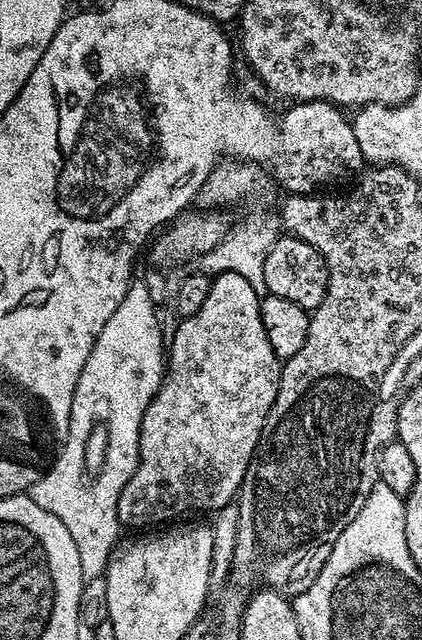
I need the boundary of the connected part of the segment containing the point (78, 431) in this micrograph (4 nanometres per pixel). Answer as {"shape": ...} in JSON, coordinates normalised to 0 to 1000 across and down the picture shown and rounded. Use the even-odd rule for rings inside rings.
{"shape":[[[367,416],[351,419],[341,428],[341,444],[332,434],[315,436],[299,453],[299,466],[280,472],[280,484],[261,491],[261,503],[242,509],[242,522],[232,522],[232,534],[223,534],[223,547],[213,547],[213,559],[204,559],[204,572],[194,572],[194,584],[180,598],[152,702],[133,711],[133,720],[123,730],[95,750],[83,752],[71,764],[76,781],[90,784],[100,797],[128,803],[128,809],[137,809],[137,816],[147,816],[147,822],[166,828],[166,841],[175,841],[175,853],[185,853],[185,872],[194,877],[194,897],[201,908],[244,902],[256,891],[256,875],[287,842],[289,820],[280,809],[280,778],[299,753],[308,753],[332,720],[332,673],[336,672],[336,650],[346,647],[346,634],[355,634],[365,616],[393,594],[393,525],[379,520],[370,475],[384,473],[396,463],[400,467],[403,444],[398,450],[396,427],[386,420]],[[261,647],[280,647],[280,688],[289,688],[289,717],[265,730],[265,744],[232,750],[232,744],[204,741],[194,747],[190,741],[192,702],[209,680],[211,663],[225,652],[254,652],[256,656],[275,659],[275,653],[261,653]],[[268,753],[265,766],[258,759]]]}

